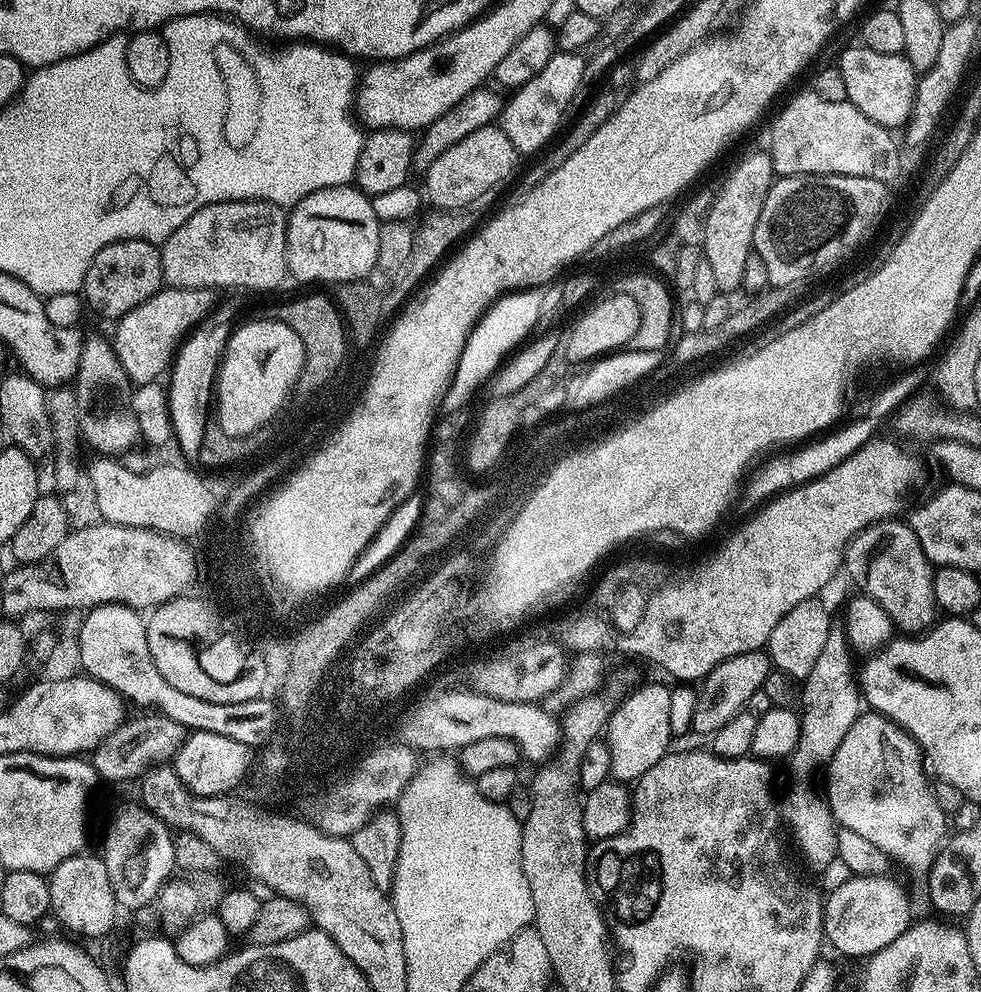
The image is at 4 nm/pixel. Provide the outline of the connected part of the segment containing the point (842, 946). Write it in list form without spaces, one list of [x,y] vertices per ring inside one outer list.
[[[888,874],[853,875],[838,890],[827,893],[822,904],[824,913],[824,939],[832,943],[844,956],[867,958],[878,950],[890,946],[898,934],[913,923],[912,904],[904,888]]]

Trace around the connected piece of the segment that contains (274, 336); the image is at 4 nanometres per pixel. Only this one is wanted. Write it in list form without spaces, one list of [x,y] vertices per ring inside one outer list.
[[[274,318],[242,324],[229,337],[227,349],[219,363],[218,408],[228,432],[249,432],[252,424],[260,424],[260,420],[264,420],[264,416],[280,404],[284,388],[292,384],[292,376],[296,376],[296,368],[300,368],[302,338],[298,338],[290,326]]]

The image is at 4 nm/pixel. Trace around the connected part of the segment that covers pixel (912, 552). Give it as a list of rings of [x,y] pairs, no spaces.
[[[889,518],[880,521],[879,524],[871,524],[869,528],[862,531],[852,540],[848,546],[848,551],[844,554],[844,564],[848,576],[856,584],[861,584],[863,591],[871,600],[876,600],[886,614],[890,614],[893,625],[900,628],[904,634],[920,634],[933,627],[937,619],[938,605],[934,592],[934,565],[928,560],[922,548],[922,542],[914,534],[911,523],[904,522],[896,518]]]

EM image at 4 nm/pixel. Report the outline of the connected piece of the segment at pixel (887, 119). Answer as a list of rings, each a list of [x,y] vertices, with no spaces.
[[[855,47],[846,49],[838,61],[840,73],[846,82],[848,103],[862,110],[866,118],[878,122],[884,128],[903,129],[912,119],[918,74],[903,54],[878,54],[878,50]]]

